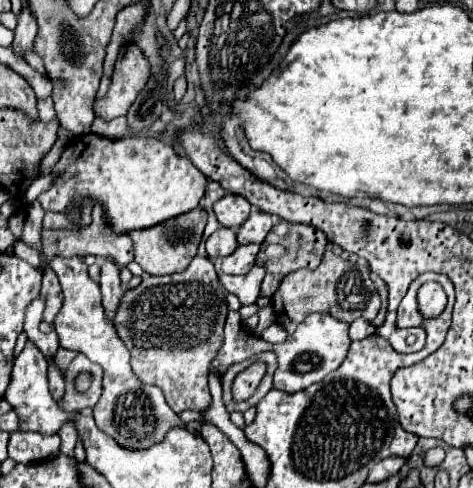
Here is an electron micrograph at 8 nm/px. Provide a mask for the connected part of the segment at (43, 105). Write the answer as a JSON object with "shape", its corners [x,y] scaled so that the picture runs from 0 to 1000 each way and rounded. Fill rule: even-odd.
{"shape":[[[97,201],[97,205],[80,205],[80,238],[85,238],[85,246],[97,246],[97,250],[110,246],[110,242],[118,238],[106,201]]]}

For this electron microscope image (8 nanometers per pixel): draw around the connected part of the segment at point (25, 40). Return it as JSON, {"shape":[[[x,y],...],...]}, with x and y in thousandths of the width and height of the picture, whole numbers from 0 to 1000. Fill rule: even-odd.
{"shape":[[[51,8],[47,20],[42,20],[42,29],[38,29],[38,53],[34,53],[34,61],[30,61],[34,74],[30,74],[30,90],[25,90],[25,98],[30,98],[30,107],[34,107],[38,115],[47,115],[51,102],[59,102],[59,98],[72,94],[76,61],[80,61],[76,33],[72,33],[72,25],[63,20],[63,12]]]}

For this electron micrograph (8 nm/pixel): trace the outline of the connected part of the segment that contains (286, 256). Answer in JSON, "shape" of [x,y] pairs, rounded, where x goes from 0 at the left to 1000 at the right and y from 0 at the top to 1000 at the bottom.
{"shape":[[[600,451],[579,459],[571,480],[554,496],[550,516],[541,520],[541,541],[562,549],[562,566],[558,566],[558,578],[554,578],[554,590],[550,590],[550,607],[571,611],[588,594],[600,566],[609,566],[613,557],[626,557],[634,549],[668,549],[681,537],[689,500],[693,500],[689,480],[681,471],[668,471],[664,463],[622,459],[622,455],[600,455]]]}

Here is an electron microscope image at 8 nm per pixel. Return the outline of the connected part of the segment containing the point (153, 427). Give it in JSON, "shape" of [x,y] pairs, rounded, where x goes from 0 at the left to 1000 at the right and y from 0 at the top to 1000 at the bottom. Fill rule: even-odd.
{"shape":[[[118,525],[106,537],[106,549],[118,557],[131,598],[135,598],[135,627],[118,648],[114,676],[127,693],[127,709],[152,721],[182,725],[195,742],[211,746],[220,758],[216,779],[216,811],[199,832],[199,861],[203,873],[237,893],[258,918],[271,922],[304,922],[347,902],[359,877],[393,877],[393,869],[376,857],[376,848],[351,828],[347,807],[330,791],[304,791],[292,770],[275,754],[275,725],[262,701],[249,693],[241,668],[224,656],[216,631],[216,602],[211,586],[190,574],[186,545],[173,529],[133,529]]]}

